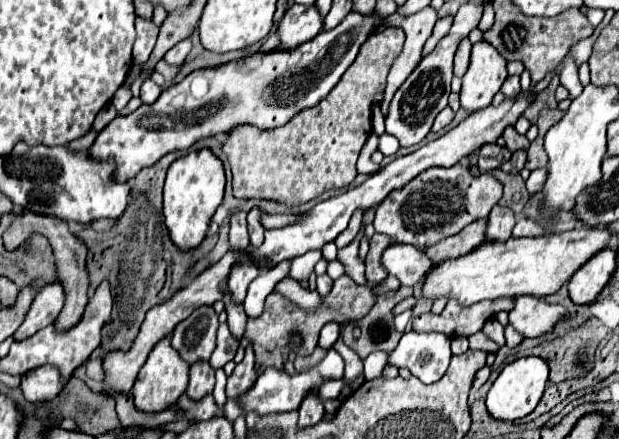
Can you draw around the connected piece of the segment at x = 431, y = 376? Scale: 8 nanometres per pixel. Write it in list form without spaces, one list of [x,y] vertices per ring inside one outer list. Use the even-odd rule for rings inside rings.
[[[408,331],[390,353],[386,365],[394,365],[398,369],[408,367],[420,381],[436,383],[446,373],[450,357],[452,351],[448,335]]]

